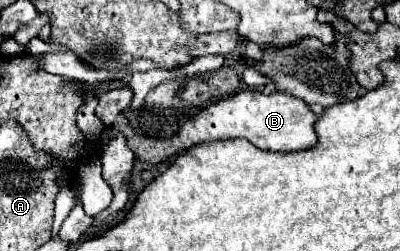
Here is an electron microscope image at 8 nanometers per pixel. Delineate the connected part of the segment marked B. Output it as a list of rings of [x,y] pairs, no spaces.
[[[244,90],[244,92],[238,92],[238,94],[234,94],[230,98],[218,100],[216,104],[206,106],[204,110],[200,110],[192,120],[188,120],[168,140],[156,140],[156,138],[148,138],[148,136],[136,134],[130,128],[128,118],[124,114],[120,114],[114,120],[114,124],[110,128],[112,130],[110,138],[124,136],[128,148],[134,152],[134,158],[138,162],[144,162],[144,164],[162,164],[162,162],[174,158],[176,154],[180,154],[182,150],[192,148],[194,144],[210,142],[210,140],[226,140],[226,138],[246,138],[256,148],[270,150],[270,152],[306,150],[306,148],[310,148],[310,146],[316,144],[314,122],[316,122],[316,116],[308,108],[308,104],[304,104],[298,98],[294,98],[292,94],[272,92],[272,94],[266,96],[266,94],[258,92],[258,90]]]

